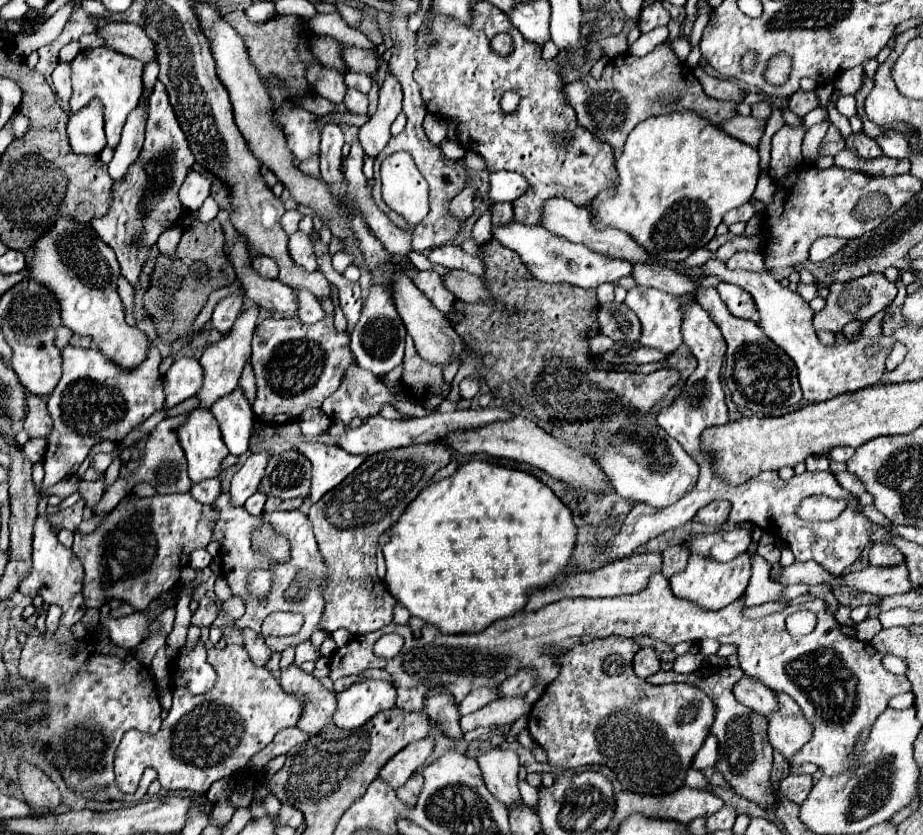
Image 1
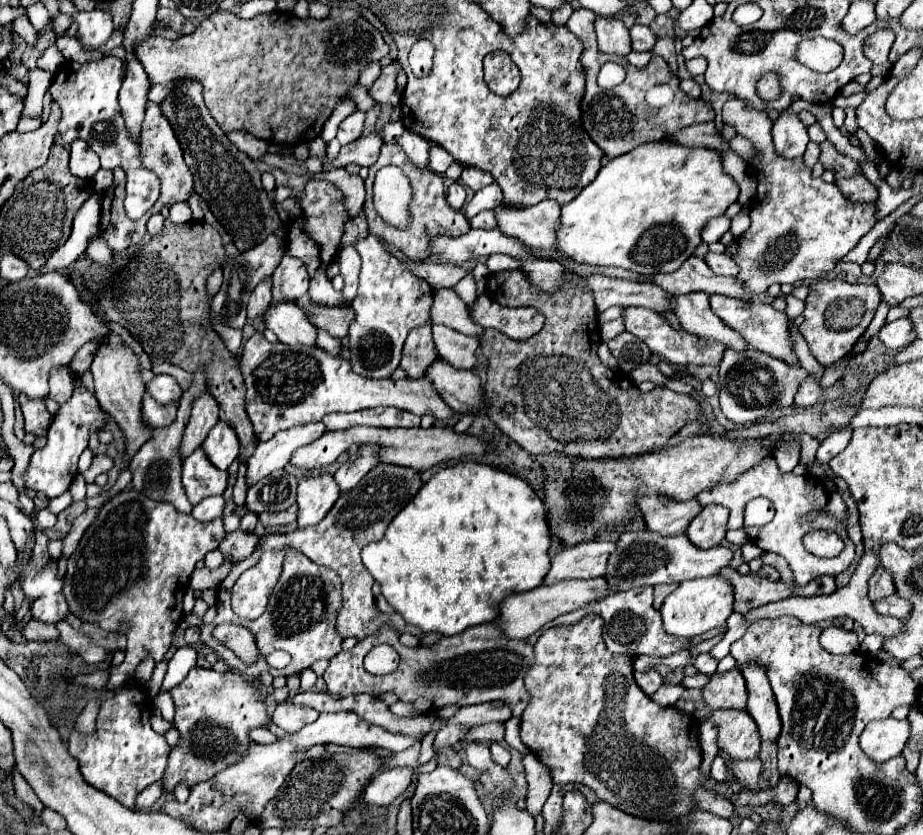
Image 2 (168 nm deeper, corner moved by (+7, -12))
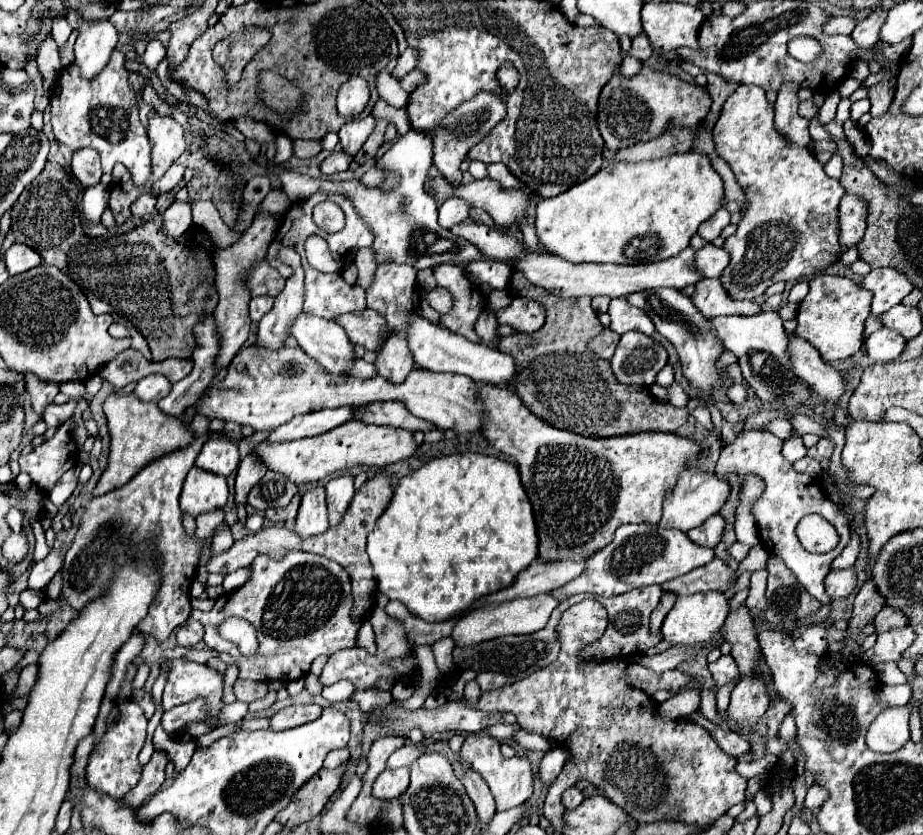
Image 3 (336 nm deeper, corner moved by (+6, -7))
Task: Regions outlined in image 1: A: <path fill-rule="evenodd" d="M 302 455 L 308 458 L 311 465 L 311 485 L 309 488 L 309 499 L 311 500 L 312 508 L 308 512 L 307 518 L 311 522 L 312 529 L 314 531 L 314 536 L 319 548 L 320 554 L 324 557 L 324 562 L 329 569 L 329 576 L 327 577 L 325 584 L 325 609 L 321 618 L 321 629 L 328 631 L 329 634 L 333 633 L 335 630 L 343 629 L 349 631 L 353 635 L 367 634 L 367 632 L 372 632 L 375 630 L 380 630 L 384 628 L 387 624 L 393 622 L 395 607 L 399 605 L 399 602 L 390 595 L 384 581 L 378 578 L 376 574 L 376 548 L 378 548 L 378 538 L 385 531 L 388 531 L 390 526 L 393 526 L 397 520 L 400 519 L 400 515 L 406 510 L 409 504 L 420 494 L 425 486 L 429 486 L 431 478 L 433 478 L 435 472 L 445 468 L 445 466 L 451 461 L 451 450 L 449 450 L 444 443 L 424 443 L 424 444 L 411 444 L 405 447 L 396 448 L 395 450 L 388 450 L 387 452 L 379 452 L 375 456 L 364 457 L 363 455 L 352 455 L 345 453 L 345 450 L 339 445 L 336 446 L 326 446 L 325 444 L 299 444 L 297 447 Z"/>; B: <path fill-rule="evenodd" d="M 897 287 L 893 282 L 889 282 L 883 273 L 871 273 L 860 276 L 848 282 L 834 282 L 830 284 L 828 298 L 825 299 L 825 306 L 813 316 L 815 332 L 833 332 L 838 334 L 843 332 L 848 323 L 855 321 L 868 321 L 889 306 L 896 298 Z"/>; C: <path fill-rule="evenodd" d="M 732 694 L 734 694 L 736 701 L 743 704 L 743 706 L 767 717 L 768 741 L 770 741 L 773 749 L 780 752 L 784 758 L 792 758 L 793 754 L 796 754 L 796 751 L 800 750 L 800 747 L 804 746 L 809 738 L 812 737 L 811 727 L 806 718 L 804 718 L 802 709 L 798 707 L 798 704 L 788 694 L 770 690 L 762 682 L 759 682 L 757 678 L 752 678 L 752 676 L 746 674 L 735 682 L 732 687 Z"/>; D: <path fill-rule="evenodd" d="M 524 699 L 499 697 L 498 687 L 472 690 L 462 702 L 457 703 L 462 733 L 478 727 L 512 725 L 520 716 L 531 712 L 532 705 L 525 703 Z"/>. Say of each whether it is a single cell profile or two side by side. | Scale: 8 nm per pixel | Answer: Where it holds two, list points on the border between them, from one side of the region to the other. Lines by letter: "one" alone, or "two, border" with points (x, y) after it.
A: two, border (365, 457), (358, 467), (313, 503)
B: one
C: two, border (775, 692), (776, 708), (766, 716)
D: two, border (499, 697), (480, 706), (461, 716)

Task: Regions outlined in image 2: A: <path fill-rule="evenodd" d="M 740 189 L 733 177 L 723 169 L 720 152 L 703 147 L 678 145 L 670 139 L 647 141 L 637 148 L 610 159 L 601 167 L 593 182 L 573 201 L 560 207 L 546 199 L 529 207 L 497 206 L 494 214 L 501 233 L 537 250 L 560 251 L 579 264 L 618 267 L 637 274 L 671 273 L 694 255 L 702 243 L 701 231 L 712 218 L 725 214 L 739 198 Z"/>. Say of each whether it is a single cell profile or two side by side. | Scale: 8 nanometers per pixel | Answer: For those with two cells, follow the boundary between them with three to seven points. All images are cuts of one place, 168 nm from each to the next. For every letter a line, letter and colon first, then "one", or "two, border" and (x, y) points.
A: two, border (560, 207), (560, 225), (556, 231), (556, 243), (559, 250)

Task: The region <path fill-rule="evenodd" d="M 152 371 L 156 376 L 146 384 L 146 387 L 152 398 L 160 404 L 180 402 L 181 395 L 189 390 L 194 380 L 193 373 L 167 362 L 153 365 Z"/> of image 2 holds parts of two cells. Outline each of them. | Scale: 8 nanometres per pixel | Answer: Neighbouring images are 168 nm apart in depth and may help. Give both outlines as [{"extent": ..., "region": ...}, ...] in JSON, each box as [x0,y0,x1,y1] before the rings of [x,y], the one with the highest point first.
[{"extent":[152,362,194,391],"region":[[[167,362],[153,365],[152,371],[156,373],[156,375],[163,373],[173,376],[173,378],[176,378],[183,391],[189,390],[194,380],[193,373],[188,372],[188,370],[183,370],[180,366],[174,366],[174,364]]]},{"extent":[146,374,183,404],"region":[[[158,374],[146,384],[146,387],[152,398],[160,404],[180,402],[183,390],[179,386],[176,378],[169,374]]]}]

